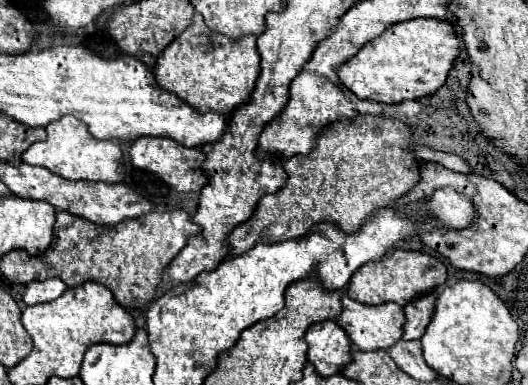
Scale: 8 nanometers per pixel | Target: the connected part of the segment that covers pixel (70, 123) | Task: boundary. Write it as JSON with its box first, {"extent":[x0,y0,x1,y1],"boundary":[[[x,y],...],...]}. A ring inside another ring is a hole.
{"extent":[23,117,123,183],"boundary":[[[63,117],[45,127],[47,139],[41,143],[33,143],[25,153],[23,161],[29,165],[39,165],[57,173],[65,179],[73,181],[105,181],[105,183],[121,183],[123,181],[123,153],[119,145],[113,141],[97,141],[91,137],[87,127],[73,117]]]}

